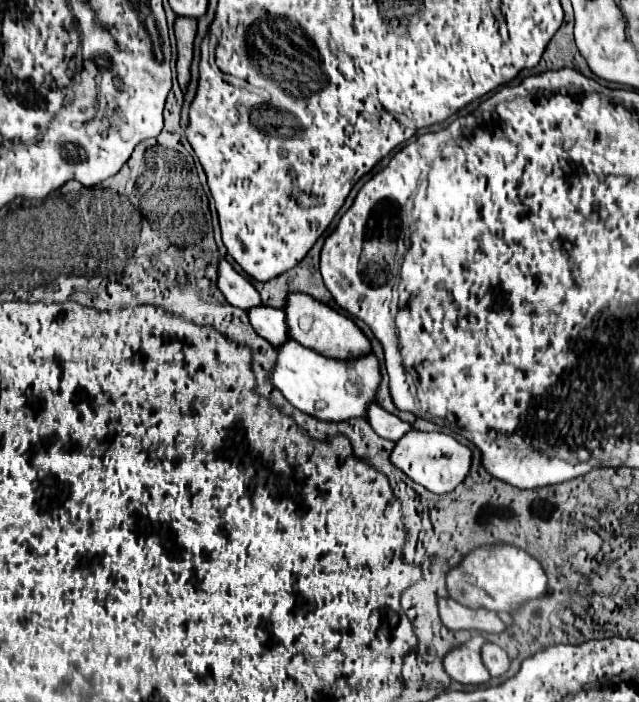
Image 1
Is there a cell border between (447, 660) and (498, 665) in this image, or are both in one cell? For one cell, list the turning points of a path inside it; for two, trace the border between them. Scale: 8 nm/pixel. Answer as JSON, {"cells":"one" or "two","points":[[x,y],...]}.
{"cells":"two","points":[[487,642],[485,642],[484,646],[481,648],[480,655],[483,664],[486,666],[486,669],[488,669],[488,671],[490,672],[492,680]]}

